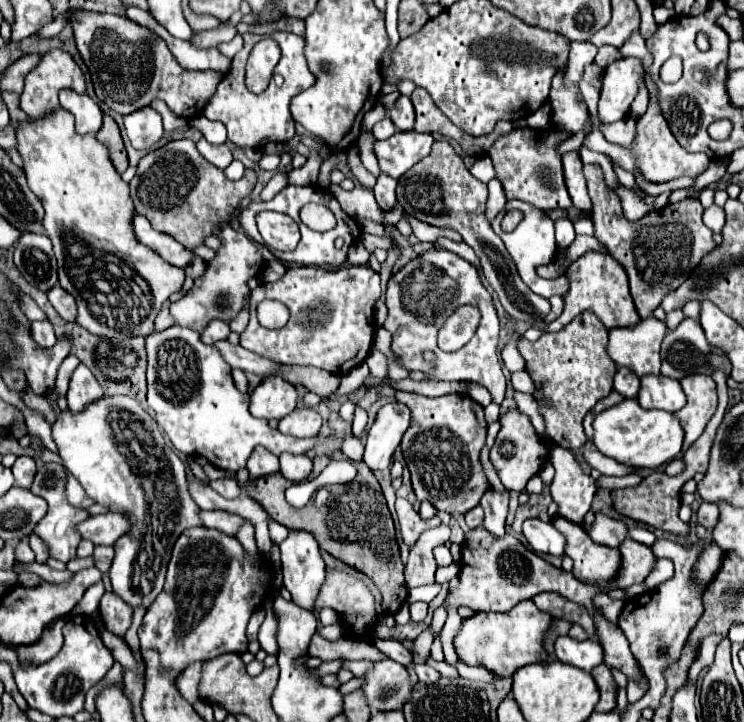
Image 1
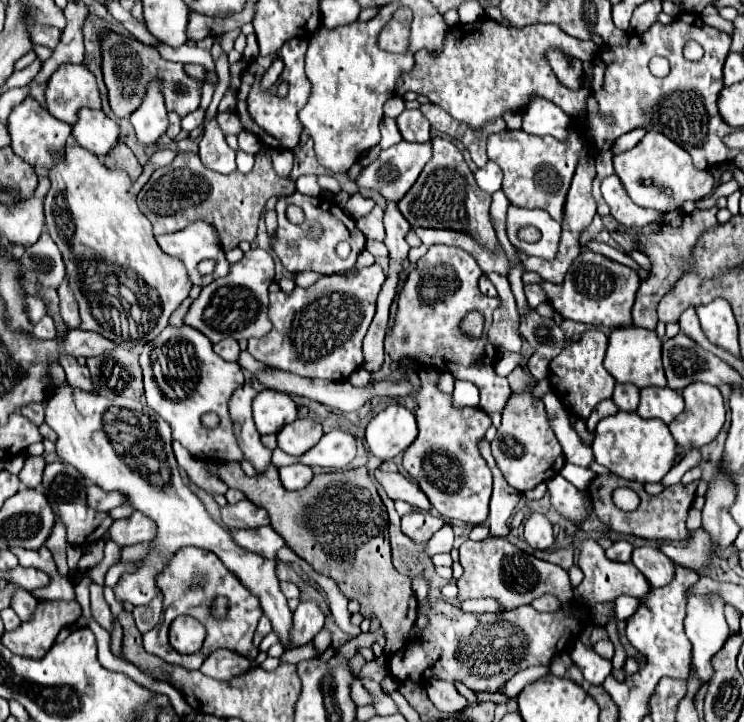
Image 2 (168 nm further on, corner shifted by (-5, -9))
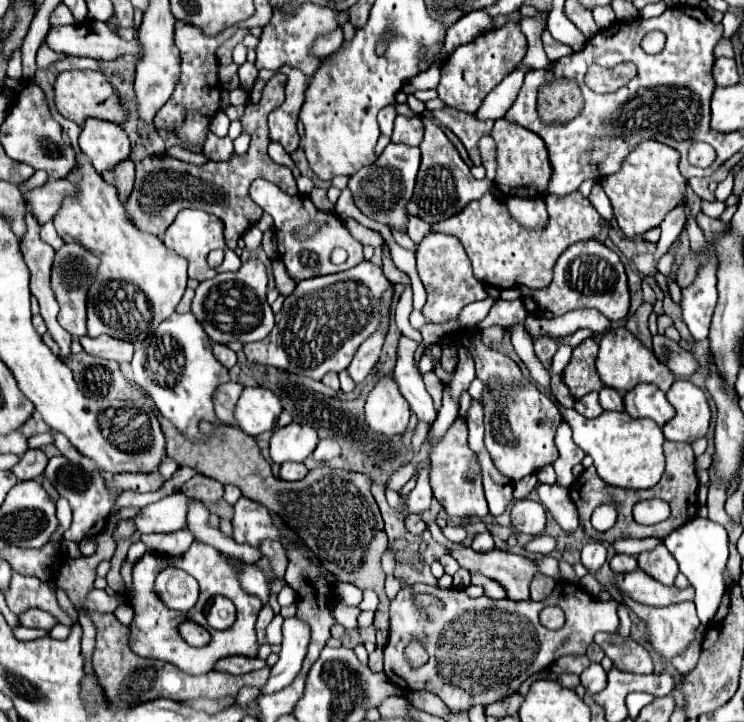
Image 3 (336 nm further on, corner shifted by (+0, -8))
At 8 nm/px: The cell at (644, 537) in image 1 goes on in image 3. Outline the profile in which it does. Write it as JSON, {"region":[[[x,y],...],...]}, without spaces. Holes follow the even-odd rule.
{"region":[[[694,518],[690,520],[688,524],[680,526],[672,536],[668,536],[664,540],[664,544],[670,548],[672,556],[676,558],[678,566],[680,566],[680,572],[690,580],[690,584],[694,586],[696,590],[696,598],[694,598],[694,604],[696,604],[696,610],[698,610],[698,618],[702,624],[710,622],[714,618],[714,614],[718,612],[718,606],[722,602],[722,596],[726,592],[726,586],[722,582],[722,570],[726,566],[726,560],[728,560],[728,536],[726,536],[726,530],[708,520],[708,518]],[[700,530],[704,530],[704,542],[700,544]],[[684,534],[684,536],[682,536]],[[688,534],[688,536],[686,536]],[[696,546],[704,546],[704,550],[694,550],[694,552],[688,552],[688,550],[682,550],[682,548],[696,548]]]}

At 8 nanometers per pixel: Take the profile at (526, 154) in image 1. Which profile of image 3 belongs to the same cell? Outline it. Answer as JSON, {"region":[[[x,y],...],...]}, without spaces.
{"region":[[[506,118],[496,120],[490,136],[496,142],[496,164],[498,166],[496,166],[494,186],[500,190],[500,194],[518,196],[518,198],[546,196],[548,184],[552,178],[552,164],[550,164],[544,140],[538,134],[534,134],[514,122],[508,122]]]}

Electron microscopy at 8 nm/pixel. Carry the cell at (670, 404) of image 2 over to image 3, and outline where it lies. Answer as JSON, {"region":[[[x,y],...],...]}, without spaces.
{"region":[[[638,384],[630,392],[626,392],[624,404],[626,412],[632,418],[652,418],[658,426],[664,426],[676,414],[666,394],[654,384]]]}

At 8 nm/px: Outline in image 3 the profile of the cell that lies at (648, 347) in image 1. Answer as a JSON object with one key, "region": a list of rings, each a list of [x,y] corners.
{"region":[[[610,328],[602,336],[600,352],[598,352],[598,358],[596,358],[596,370],[600,374],[602,384],[610,386],[610,388],[616,388],[618,392],[628,392],[636,384],[642,384],[642,382],[652,382],[660,390],[666,392],[672,386],[672,382],[674,382],[674,376],[670,374],[670,370],[666,370],[666,366],[662,362],[658,362],[658,358],[652,354],[652,350],[646,348],[626,328]]]}

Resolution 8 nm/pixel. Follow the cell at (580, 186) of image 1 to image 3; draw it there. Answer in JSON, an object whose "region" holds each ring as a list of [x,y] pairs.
{"region":[[[576,190],[566,196],[546,196],[546,210],[550,222],[542,234],[526,234],[516,222],[510,222],[506,206],[500,198],[494,198],[490,192],[484,194],[478,202],[470,202],[466,210],[454,218],[442,220],[430,228],[430,232],[456,236],[474,268],[474,276],[494,288],[546,288],[554,276],[554,266],[558,256],[574,242],[594,238],[600,232],[600,214],[590,206],[590,202]]]}

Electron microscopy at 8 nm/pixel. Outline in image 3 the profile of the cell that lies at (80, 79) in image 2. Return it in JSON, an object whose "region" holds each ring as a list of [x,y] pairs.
{"region":[[[98,70],[60,72],[54,82],[54,104],[56,104],[56,110],[64,118],[76,122],[78,126],[84,126],[86,118],[102,118],[102,120],[116,122],[116,124],[122,124],[126,120],[124,108],[116,96],[116,92],[112,90],[106,76]]]}

